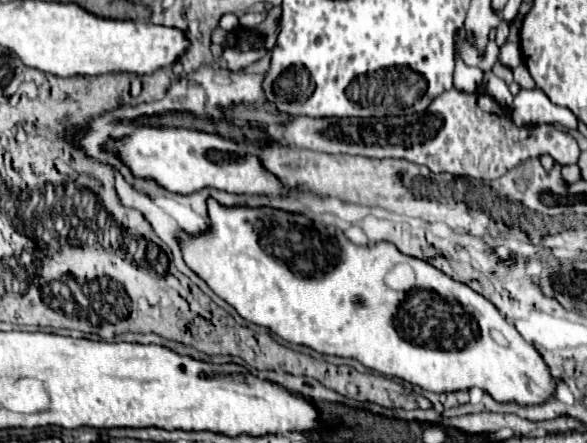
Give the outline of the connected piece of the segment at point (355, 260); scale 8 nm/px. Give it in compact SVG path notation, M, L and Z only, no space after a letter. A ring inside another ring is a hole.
M210 199L208 203L208 213L210 213L210 223L214 227L214 231L210 231L210 239L194 239L194 243L182 243L182 251L184 251L184 259L188 263L188 267L200 275L208 285L210 289L220 295L224 301L228 301L240 317L244 317L246 321L254 323L254 325L260 325L260 327L266 327L270 329L272 333L276 333L278 337L286 339L288 343L298 343L298 345L306 345L306 347L312 347L314 351L322 353L322 355L336 355L336 357L354 357L358 359L364 367L368 369L374 369L386 377L398 377L398 379L404 379L412 385L418 385L426 391L434 391L434 393L450 393L450 391L464 391L464 389L472 389L472 387L478 387L482 391L486 391L488 395L492 395L498 403L518 403L518 405L540 405L540 403L546 403L554 391L556 391L556 381L546 365L546 361L542 359L542 355L536 351L536 347L532 343L528 343L518 331L514 325L510 325L500 313L498 309L488 301L484 299L482 295L478 295L476 291L472 291L470 287L466 287L464 283L454 283L454 279L450 279L448 275L442 275L442 271L438 271L436 267L432 267L430 263L422 263L422 259L414 259L414 257L408 257L408 255L402 255L392 243L376 243L376 245L370 245L370 247L358 247L354 243L350 243L346 239L346 243L336 243L336 241L330 241L326 243L316 243L312 241L312 229L310 229L310 221L304 219L304 217L298 217L298 215L290 215L290 213L284 213L284 211L276 211L276 209L248 209L248 207L234 207L234 209L226 209L222 205L218 205L214 199ZM398 263L408 263L414 271L416 277L424 277L424 285L416 285L416 297L408 303L410 303L410 329L408 333L404 331L404 327L400 327L396 323L396 313L400 309L400 303L404 301L404 293L402 291L390 291L384 283L384 277L392 271L392 267L396 267Z

